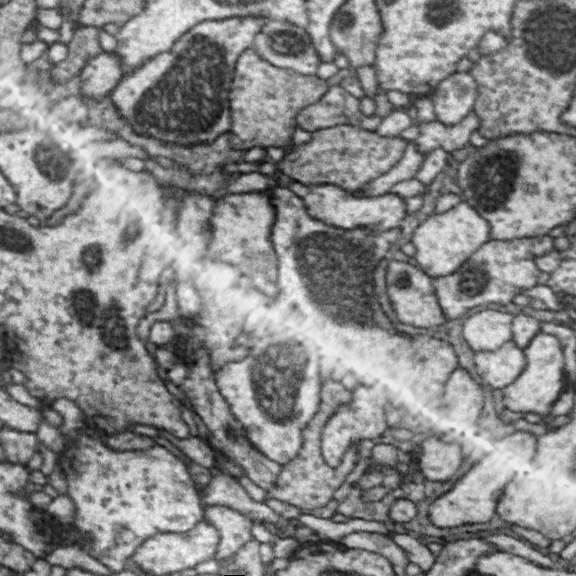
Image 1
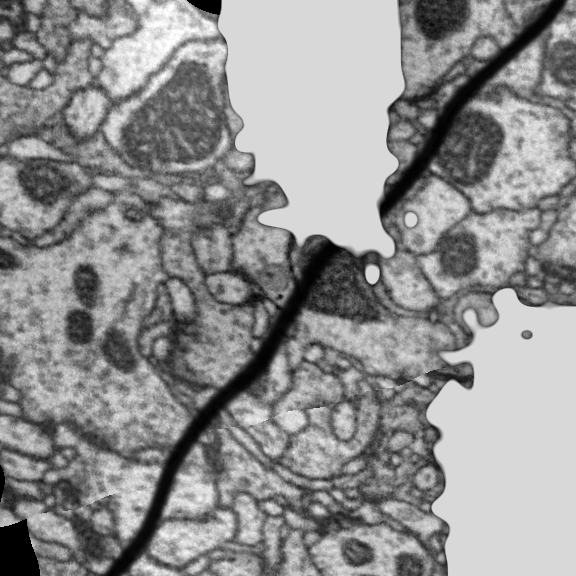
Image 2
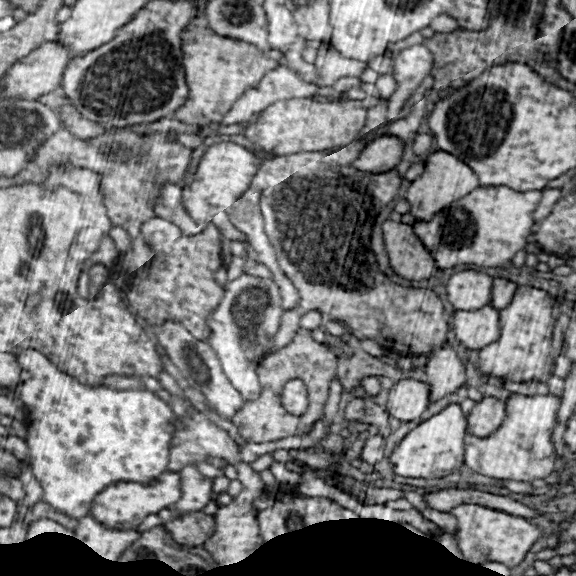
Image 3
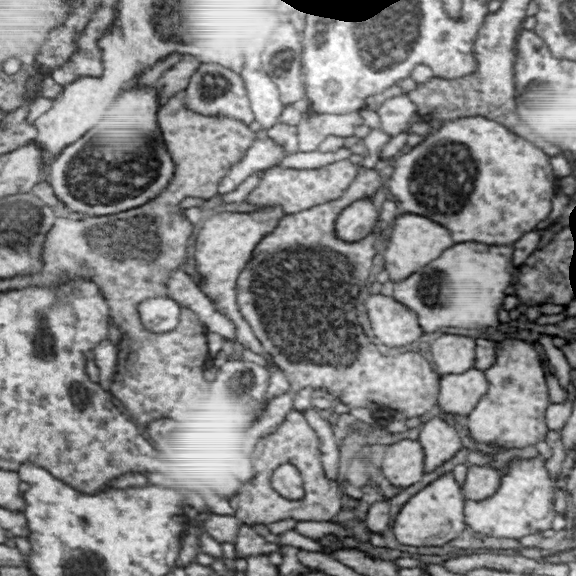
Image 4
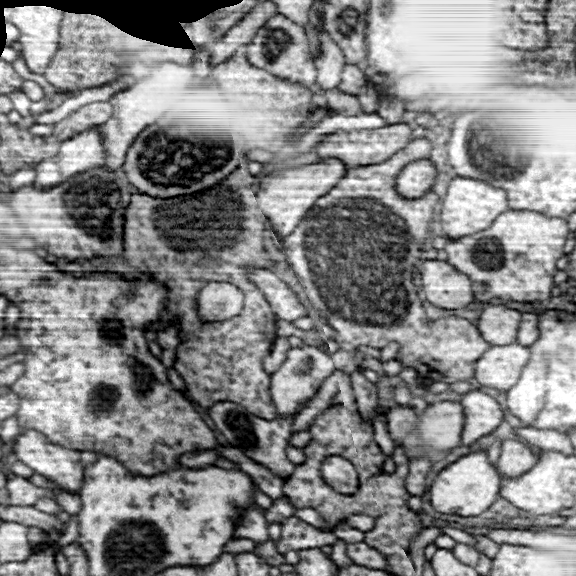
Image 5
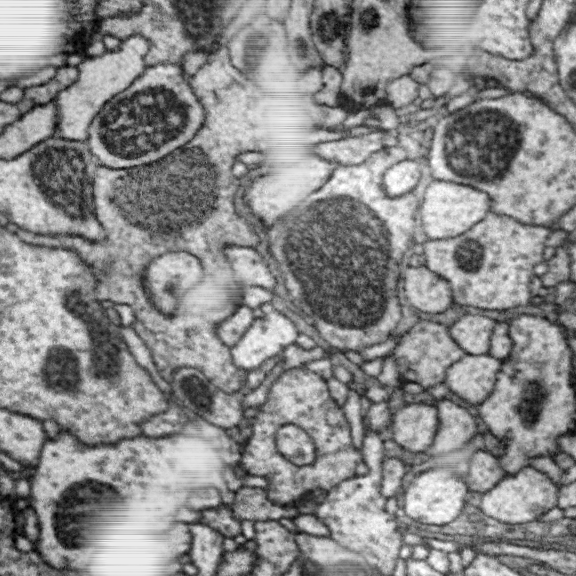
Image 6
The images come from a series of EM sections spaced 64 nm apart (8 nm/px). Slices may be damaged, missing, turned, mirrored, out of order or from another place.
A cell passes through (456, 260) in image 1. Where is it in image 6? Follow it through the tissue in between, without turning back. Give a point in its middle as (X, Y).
(448, 210)

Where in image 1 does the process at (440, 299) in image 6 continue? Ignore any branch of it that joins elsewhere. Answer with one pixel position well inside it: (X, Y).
(415, 301)

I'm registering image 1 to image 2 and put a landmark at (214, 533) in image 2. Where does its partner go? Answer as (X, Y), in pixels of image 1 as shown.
(195, 552)

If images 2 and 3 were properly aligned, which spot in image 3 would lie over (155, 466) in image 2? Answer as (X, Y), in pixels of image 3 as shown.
(109, 391)

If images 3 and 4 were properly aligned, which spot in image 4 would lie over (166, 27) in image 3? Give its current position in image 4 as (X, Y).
(147, 106)

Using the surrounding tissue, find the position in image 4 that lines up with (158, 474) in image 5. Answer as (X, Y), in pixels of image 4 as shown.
(103, 495)

